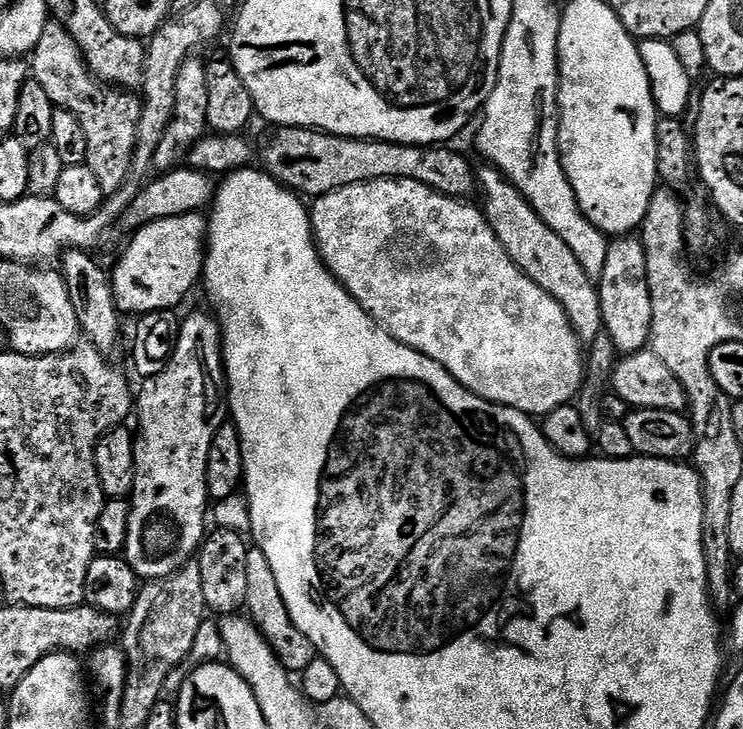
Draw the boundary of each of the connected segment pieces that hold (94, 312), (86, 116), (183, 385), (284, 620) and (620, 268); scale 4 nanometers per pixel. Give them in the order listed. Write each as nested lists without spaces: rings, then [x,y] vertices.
[[[68,249],[60,259],[60,273],[66,282],[70,302],[74,305],[74,314],[80,323],[81,333],[87,343],[98,349],[104,357],[111,357],[111,352],[120,344],[120,319],[122,313],[116,307],[112,290],[112,277],[83,249]]]
[[[50,22],[33,50],[30,57],[30,76],[35,87],[46,90],[50,104],[58,108],[70,110],[82,122],[82,130],[86,133],[86,158],[90,170],[94,170],[94,178],[98,178],[98,186],[102,186],[105,197],[113,196],[123,184],[129,183],[132,176],[132,159],[136,153],[136,127],[140,121],[141,101],[136,100],[131,91],[105,86],[92,75],[92,71],[84,65],[84,55],[80,47],[70,38],[68,31],[55,22]]]
[[[211,311],[192,312],[186,315],[180,322],[180,333],[178,334],[178,346],[174,346],[174,354],[162,370],[162,374],[149,376],[143,381],[144,389],[138,392],[138,416],[140,412],[140,432],[136,436],[136,477],[134,478],[134,490],[130,497],[132,509],[130,510],[130,534],[126,534],[126,546],[122,556],[128,561],[129,566],[135,570],[141,581],[161,580],[167,576],[173,576],[179,568],[184,567],[199,553],[201,544],[204,543],[206,527],[210,520],[210,497],[206,486],[206,458],[210,458],[210,442],[214,442],[214,434],[226,422],[226,413],[230,405],[226,399],[226,377],[224,374],[224,353],[220,342],[220,321],[216,319]]]
[[[249,547],[246,554],[246,602],[247,615],[257,630],[264,635],[266,642],[278,662],[290,674],[299,674],[318,658],[314,642],[298,626],[294,626],[294,618],[290,618],[290,610],[282,598],[282,590],[278,590],[278,578],[274,578],[274,570],[270,570],[270,562],[266,562],[266,554],[258,547]]]
[[[629,234],[609,243],[606,250],[606,266],[602,266],[598,287],[604,331],[608,333],[612,348],[620,351],[620,354],[645,351],[650,344],[652,303],[646,278],[646,250],[643,239]]]

